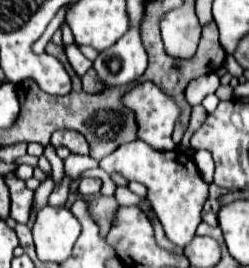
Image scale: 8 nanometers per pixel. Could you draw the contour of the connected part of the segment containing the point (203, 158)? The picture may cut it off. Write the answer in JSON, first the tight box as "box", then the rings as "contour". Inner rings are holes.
{"box":[194,150,214,184],"contour":[[[198,150],[198,152],[194,154],[194,160],[196,160],[196,166],[198,166],[198,170],[202,172],[202,178],[204,178],[208,184],[212,184],[214,162],[212,162],[212,156],[210,156],[210,152],[206,152],[206,150]]]}

